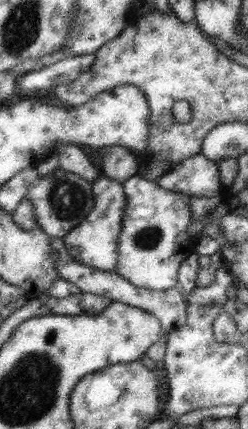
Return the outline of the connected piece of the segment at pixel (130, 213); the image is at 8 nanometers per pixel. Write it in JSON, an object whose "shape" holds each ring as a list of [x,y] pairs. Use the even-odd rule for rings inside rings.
{"shape":[[[138,173],[122,183],[125,211],[117,243],[115,271],[129,283],[147,290],[164,291],[178,286],[178,269],[193,252],[194,241],[187,236],[191,222],[191,196],[169,192],[156,181],[143,179]]]}

